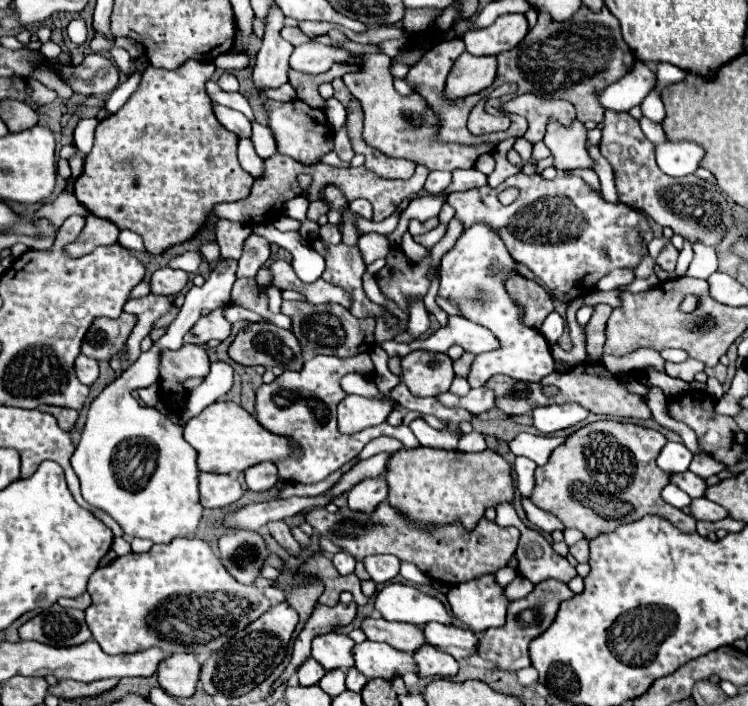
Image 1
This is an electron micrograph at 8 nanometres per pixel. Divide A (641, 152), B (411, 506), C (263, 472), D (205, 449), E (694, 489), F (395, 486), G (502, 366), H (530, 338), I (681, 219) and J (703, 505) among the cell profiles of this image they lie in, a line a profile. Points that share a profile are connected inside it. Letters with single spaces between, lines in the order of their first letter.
A I
B F
C
D
E
G H
J

